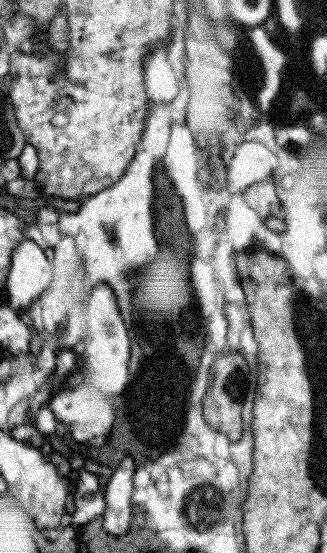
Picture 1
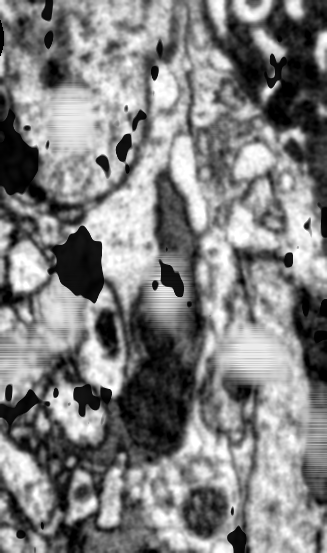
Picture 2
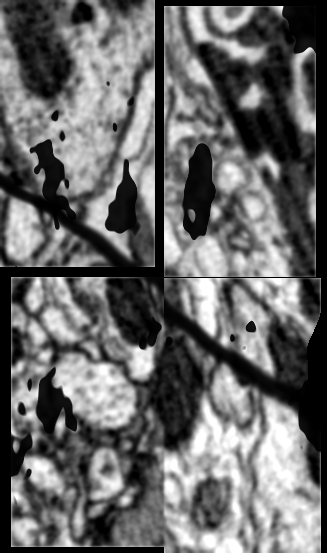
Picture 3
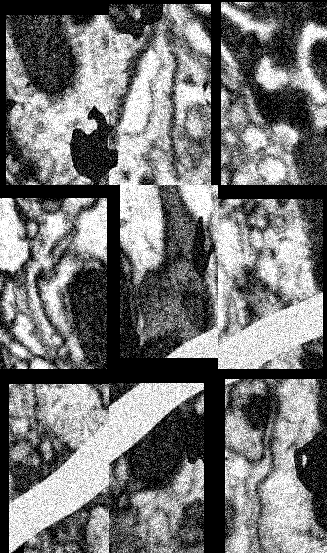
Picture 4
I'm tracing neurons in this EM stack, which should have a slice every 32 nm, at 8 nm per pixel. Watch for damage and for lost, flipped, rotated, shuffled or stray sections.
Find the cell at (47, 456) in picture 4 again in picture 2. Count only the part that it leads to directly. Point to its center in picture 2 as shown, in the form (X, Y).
(43, 424)

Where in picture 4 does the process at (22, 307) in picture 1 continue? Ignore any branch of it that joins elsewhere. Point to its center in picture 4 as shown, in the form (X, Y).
(11, 249)

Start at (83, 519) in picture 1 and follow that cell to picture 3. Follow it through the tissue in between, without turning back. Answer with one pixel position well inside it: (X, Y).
(106, 482)

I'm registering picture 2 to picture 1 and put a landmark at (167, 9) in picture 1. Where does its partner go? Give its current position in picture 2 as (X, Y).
(167, 10)

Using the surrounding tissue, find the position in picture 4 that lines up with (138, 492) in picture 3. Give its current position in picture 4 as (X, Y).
(113, 550)

